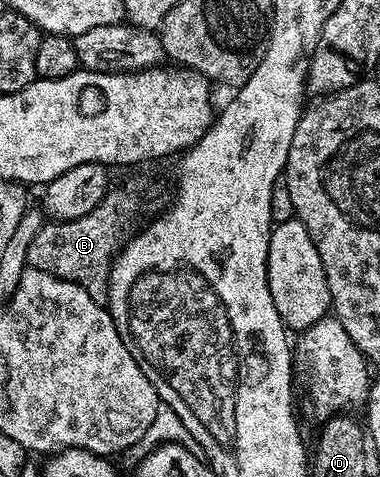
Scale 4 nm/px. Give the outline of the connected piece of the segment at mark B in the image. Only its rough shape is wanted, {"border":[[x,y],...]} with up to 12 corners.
{"border":[[145,178],[108,188],[89,215],[48,220],[28,266],[106,306],[111,264],[140,232]]}

